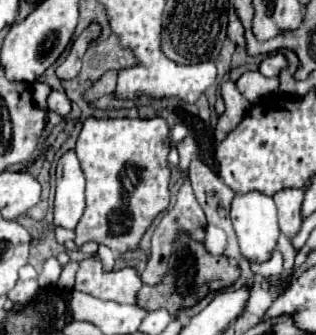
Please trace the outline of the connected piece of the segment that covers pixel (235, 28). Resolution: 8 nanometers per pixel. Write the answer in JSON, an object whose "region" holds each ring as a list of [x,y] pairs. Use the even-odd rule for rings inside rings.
{"region":[[[231,18],[229,26],[227,26],[227,36],[231,42],[235,42],[237,46],[245,48],[245,38],[243,38],[243,26],[239,22],[239,18]]]}

